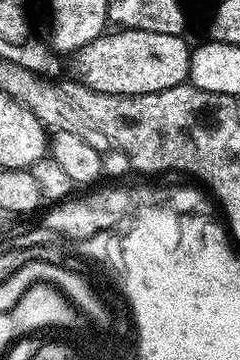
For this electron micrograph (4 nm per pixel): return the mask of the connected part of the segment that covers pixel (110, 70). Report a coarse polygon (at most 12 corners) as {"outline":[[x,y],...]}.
{"outline":[[125,28],[77,54],[78,79],[105,94],[188,83],[183,36]]}

